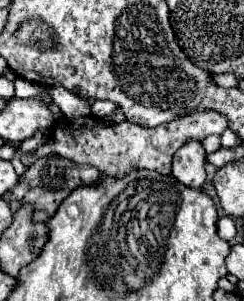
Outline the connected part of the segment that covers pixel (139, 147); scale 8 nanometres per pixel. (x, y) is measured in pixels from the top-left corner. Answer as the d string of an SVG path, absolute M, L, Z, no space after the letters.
M216 111L192 113L192 115L180 117L176 121L170 121L166 125L160 125L154 129L146 129L146 127L140 127L130 121L124 121L118 125L114 125L114 123L106 125L96 117L80 117L80 119L60 117L54 121L50 139L30 153L36 157L60 155L74 163L96 167L106 177L124 177L134 169L152 169L162 175L170 175L172 155L186 141L202 141L208 135L222 135L222 131L226 127L228 127L226 117Z

